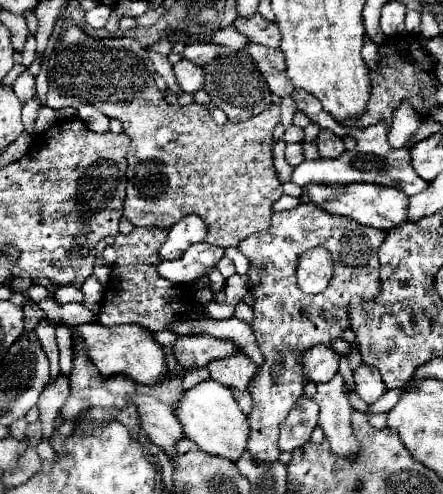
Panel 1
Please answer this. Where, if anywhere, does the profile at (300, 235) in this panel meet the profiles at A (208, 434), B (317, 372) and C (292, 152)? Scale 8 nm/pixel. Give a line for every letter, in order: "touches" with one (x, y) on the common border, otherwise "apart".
A: touches (248, 432)
B: touches (302, 357)
C: apart

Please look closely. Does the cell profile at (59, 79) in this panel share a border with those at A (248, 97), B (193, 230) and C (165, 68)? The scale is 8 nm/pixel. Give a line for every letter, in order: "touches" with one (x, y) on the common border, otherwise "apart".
A: touches (251, 117)
B: touches (199, 216)
C: touches (150, 60)

